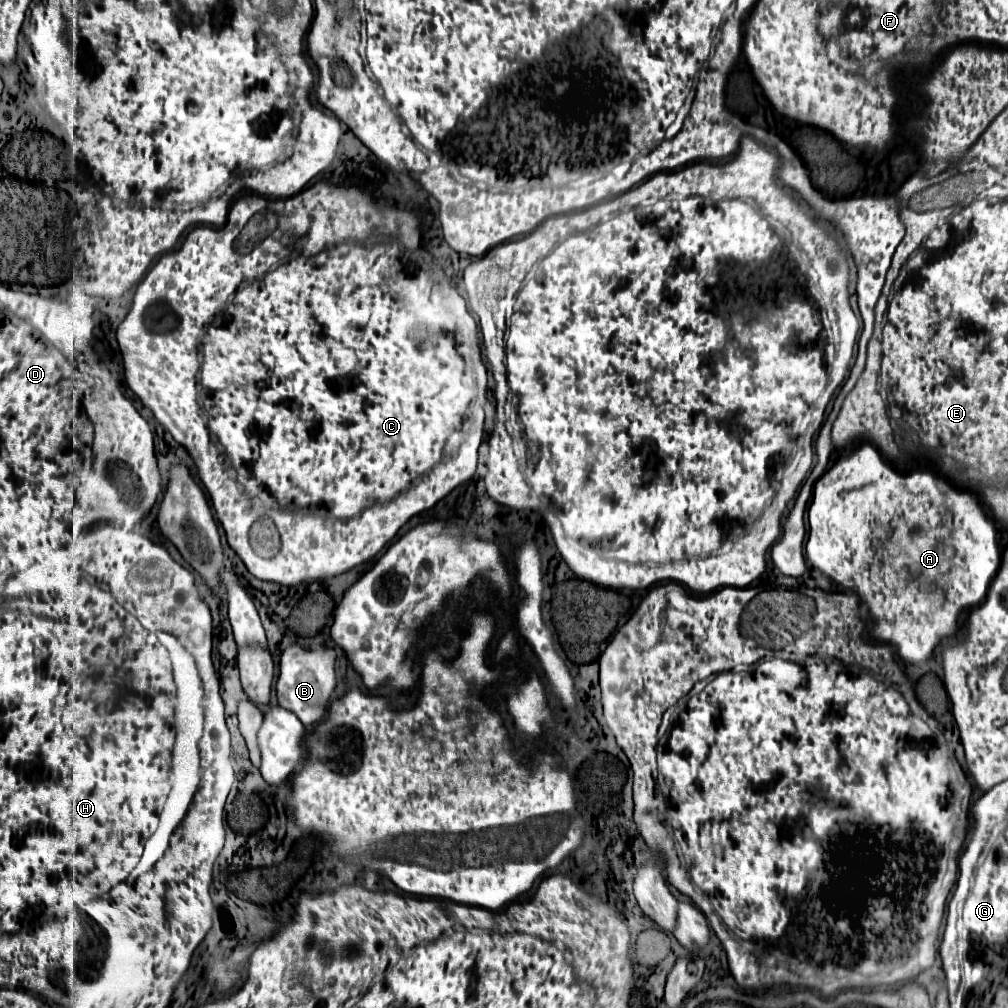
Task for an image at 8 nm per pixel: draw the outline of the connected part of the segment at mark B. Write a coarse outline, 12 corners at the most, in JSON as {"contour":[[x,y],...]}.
{"contour":[[286,648],[278,704],[318,724],[336,690],[332,648]]}

